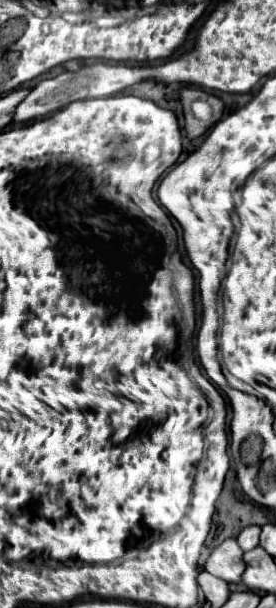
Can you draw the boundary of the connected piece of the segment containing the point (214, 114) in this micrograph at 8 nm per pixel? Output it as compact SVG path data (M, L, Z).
M182 89L180 101L184 105L186 117L186 133L188 139L198 139L209 131L220 119L224 111L222 99L202 89Z

